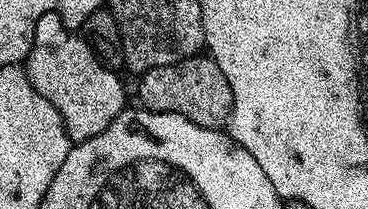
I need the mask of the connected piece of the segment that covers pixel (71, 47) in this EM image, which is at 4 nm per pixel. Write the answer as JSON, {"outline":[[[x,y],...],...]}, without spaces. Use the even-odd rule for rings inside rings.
{"outline":[[[47,19],[35,32],[34,44],[25,58],[24,67],[26,77],[30,79],[30,85],[36,90],[36,94],[48,98],[48,102],[56,106],[71,141],[87,140],[100,134],[100,130],[108,130],[108,126],[120,115],[122,109],[127,107],[128,100],[122,89],[119,73],[115,69],[105,68],[89,43],[77,31],[67,28],[61,19]]]}

